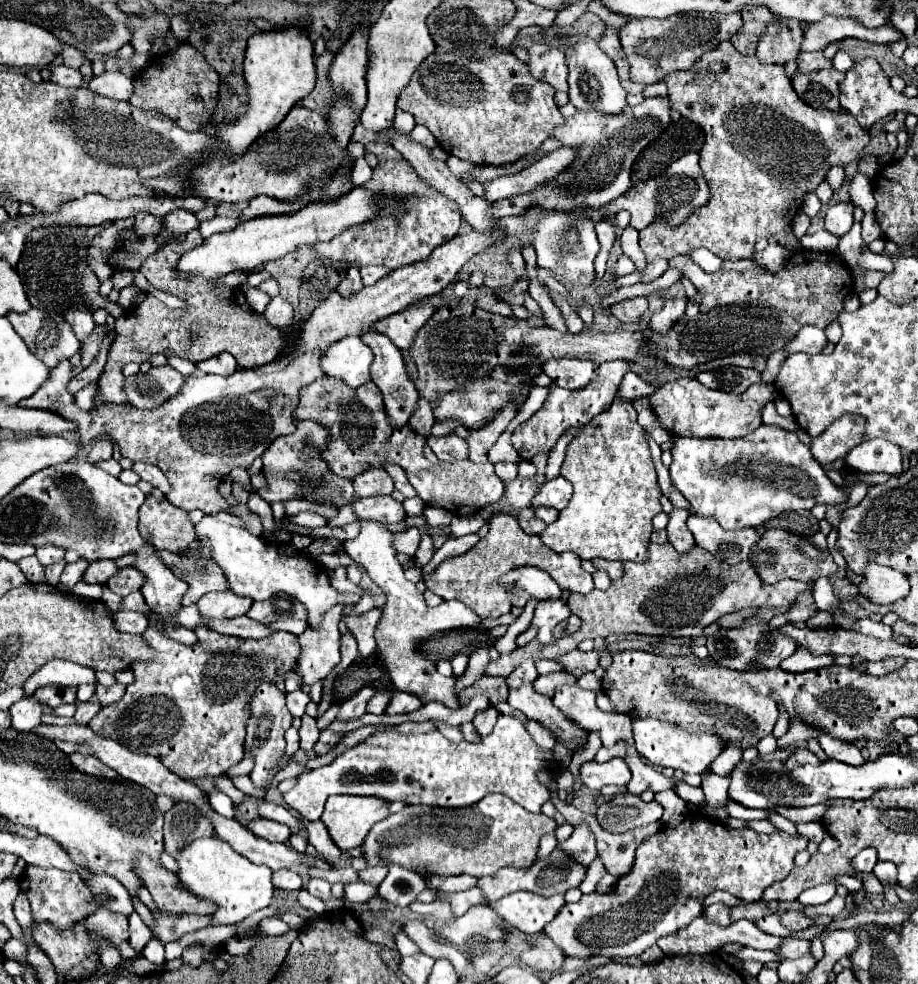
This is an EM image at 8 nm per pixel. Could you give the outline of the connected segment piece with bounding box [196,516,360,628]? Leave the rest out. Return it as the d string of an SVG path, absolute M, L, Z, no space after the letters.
M204 516L204 520L200 524L196 524L196 534L200 538L210 540L212 558L216 560L218 566L224 568L234 594L248 596L254 602L266 600L278 592L296 596L310 610L310 626L312 628L318 628L322 616L334 604L344 604L346 608L350 608L360 600L360 594L342 594L342 592L334 590L328 580L326 568L314 560L300 556L294 546L276 546L270 542L264 542L262 538L252 536L246 528L230 526L226 522L216 520L214 516Z

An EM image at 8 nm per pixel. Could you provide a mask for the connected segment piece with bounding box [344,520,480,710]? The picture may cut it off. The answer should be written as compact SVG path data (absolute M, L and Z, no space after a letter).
M360 520L362 528L358 538L344 542L346 554L358 562L360 566L366 568L368 576L384 590L388 602L386 608L382 610L380 622L376 626L376 644L378 652L384 658L386 670L390 672L390 678L400 692L408 692L420 698L426 698L428 702L436 700L444 704L446 708L460 708L462 704L458 702L458 692L456 692L456 680L444 678L436 672L436 664L430 662L422 652L418 652L418 642L422 638L430 638L436 632L446 632L452 628L470 628L480 622L480 618L466 608L458 600L442 602L442 608L428 608L424 602L424 596L416 590L412 582L404 578L404 568L396 560L396 550L392 548L392 536L394 532L386 530L384 524L380 522L370 522L370 520Z

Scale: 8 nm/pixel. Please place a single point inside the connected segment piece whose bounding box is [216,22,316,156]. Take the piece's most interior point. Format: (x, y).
(279, 67)

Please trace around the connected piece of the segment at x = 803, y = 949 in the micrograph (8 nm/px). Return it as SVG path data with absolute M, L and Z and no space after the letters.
M784 938L782 950L778 950L778 954L786 956L786 958L800 958L810 954L810 940L794 940L794 938Z

